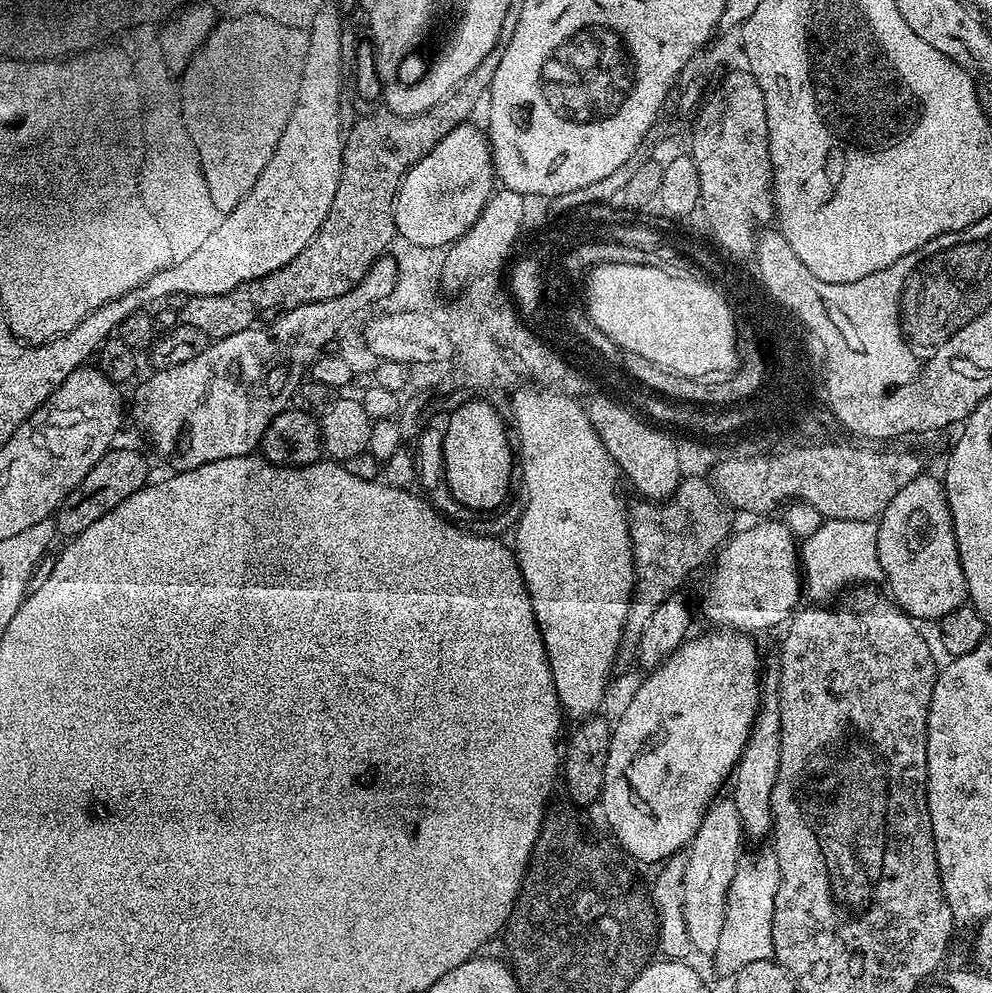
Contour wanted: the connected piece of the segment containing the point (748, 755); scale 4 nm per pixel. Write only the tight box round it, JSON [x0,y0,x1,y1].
[731,667,780,837]

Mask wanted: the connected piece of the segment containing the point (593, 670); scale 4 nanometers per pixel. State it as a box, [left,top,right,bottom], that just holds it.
[514,392,636,716]

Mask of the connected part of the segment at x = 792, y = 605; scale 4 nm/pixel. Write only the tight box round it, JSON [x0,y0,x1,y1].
[704,518,802,634]

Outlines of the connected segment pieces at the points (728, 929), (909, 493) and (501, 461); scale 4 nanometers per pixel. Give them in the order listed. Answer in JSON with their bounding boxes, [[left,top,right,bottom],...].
[[714,855,780,974],[878,474,968,622],[444,404,508,508]]

